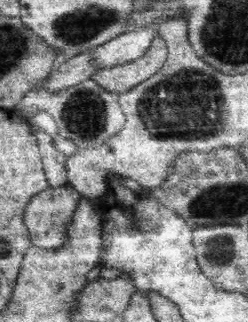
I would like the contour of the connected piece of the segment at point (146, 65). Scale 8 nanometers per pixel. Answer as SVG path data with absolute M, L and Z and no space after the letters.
M157 32L143 56L127 64L113 66L113 68L97 69L92 79L107 92L123 94L159 72L167 60L168 54L167 43Z

